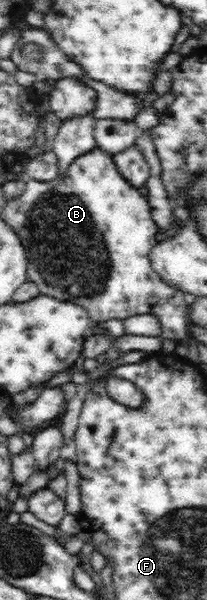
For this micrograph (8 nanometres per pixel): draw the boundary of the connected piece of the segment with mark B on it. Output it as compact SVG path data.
M96 147L72 161L65 177L57 180L53 189L37 197L25 225L17 232L26 247L26 281L35 283L39 294L79 304L87 310L91 326L112 319L122 322L128 317L149 314L159 320L163 338L177 342L191 336L189 306L184 293L171 287L151 265L150 253L160 235L149 202L138 188L118 173L109 152Z

